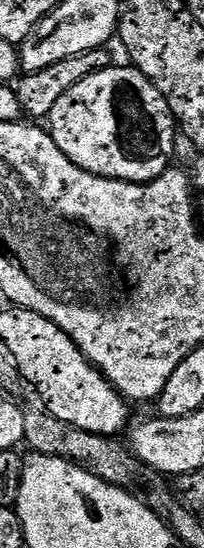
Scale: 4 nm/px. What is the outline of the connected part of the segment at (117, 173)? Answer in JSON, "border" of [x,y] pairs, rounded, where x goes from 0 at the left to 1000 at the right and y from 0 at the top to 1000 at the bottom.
{"border":[[[647,120],[510,124],[377,150],[270,186],[230,214],[230,234],[319,285],[412,314],[520,321],[534,328],[623,328],[642,336],[721,336],[833,312],[877,257],[877,228],[833,190],[755,148]]]}

